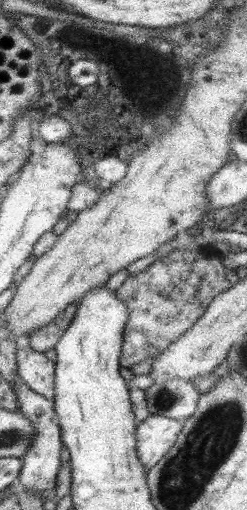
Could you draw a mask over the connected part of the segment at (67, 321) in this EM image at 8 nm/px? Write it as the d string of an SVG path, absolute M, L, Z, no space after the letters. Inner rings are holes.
M73 303L67 307L61 314L58 314L46 327L41 327L38 331L28 335L30 347L37 352L46 353L50 349L55 349L55 345L62 337L64 331L72 323L74 316L77 315L78 304Z

